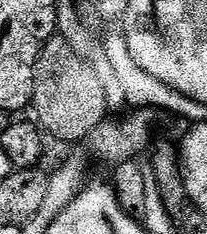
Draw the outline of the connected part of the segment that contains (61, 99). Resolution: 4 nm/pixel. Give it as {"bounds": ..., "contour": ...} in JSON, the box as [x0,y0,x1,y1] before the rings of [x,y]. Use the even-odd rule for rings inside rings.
{"bounds":[31,37,107,143],"contour":[[[54,37],[42,47],[35,65],[35,89],[31,111],[34,111],[36,122],[43,128],[46,136],[54,135],[61,143],[77,143],[88,140],[89,135],[107,119],[105,113],[105,87],[97,76],[95,68],[84,55],[75,53],[71,45],[63,38]]]}

